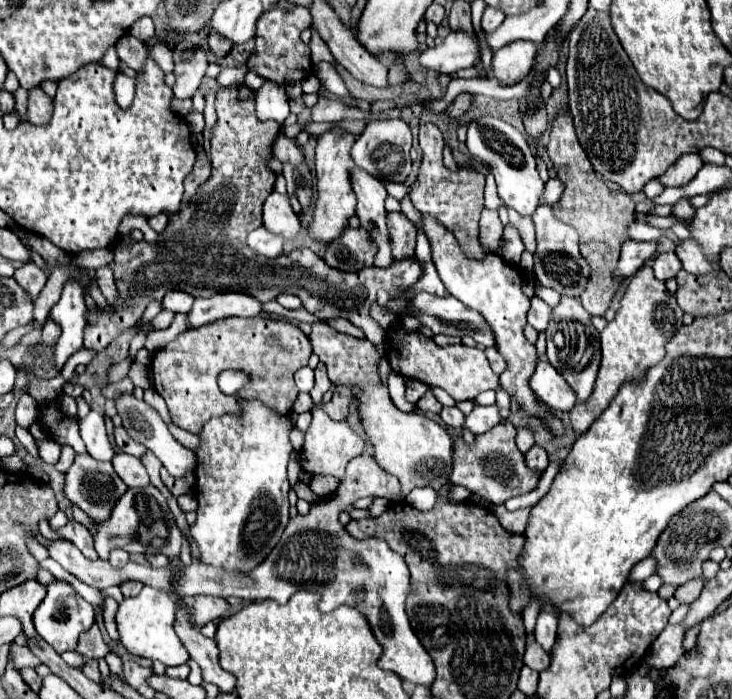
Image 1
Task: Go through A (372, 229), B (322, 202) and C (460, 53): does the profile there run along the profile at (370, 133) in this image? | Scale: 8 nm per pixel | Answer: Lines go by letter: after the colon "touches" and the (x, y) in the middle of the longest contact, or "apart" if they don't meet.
A: touches (369, 173)
B: touches (351, 151)
C: apart

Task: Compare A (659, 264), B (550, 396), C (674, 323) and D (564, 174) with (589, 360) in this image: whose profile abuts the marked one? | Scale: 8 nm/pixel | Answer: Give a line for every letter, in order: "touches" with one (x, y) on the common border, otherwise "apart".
A: apart
B: touches (563, 377)
C: touches (594, 382)
D: touches (584, 307)

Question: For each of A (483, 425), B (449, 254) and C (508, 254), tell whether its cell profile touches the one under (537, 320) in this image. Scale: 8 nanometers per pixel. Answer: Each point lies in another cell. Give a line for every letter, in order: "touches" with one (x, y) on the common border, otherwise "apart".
A: apart
B: touches (527, 312)
C: apart

